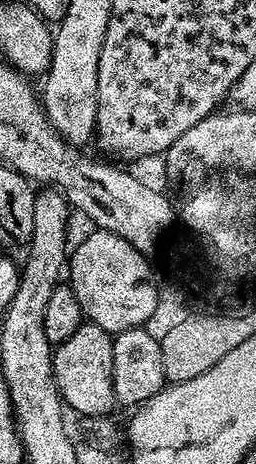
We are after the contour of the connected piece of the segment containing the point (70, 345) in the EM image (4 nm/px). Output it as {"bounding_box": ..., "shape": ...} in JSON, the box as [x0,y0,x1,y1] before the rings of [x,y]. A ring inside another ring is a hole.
{"bounding_box":[52,323,117,417],"shape":[[[81,323],[78,331],[70,335],[61,345],[55,346],[52,354],[52,378],[56,380],[56,389],[60,393],[60,399],[69,410],[72,409],[80,417],[102,416],[113,412],[112,405],[117,404],[114,395],[114,347],[112,346],[113,334],[108,333],[102,327],[91,323]]]}

